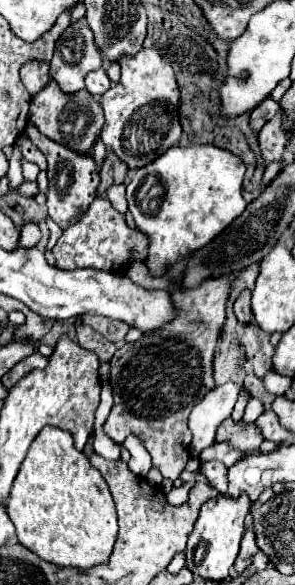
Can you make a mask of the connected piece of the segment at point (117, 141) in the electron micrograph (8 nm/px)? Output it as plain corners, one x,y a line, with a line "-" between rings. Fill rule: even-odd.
157,45
145,47
135,55
121,57
119,65
119,83
111,85
99,97
105,113
101,139
129,167
145,167
149,161
155,161
167,149
175,147
183,135
179,119
181,91
171,63
161,55
161,49

